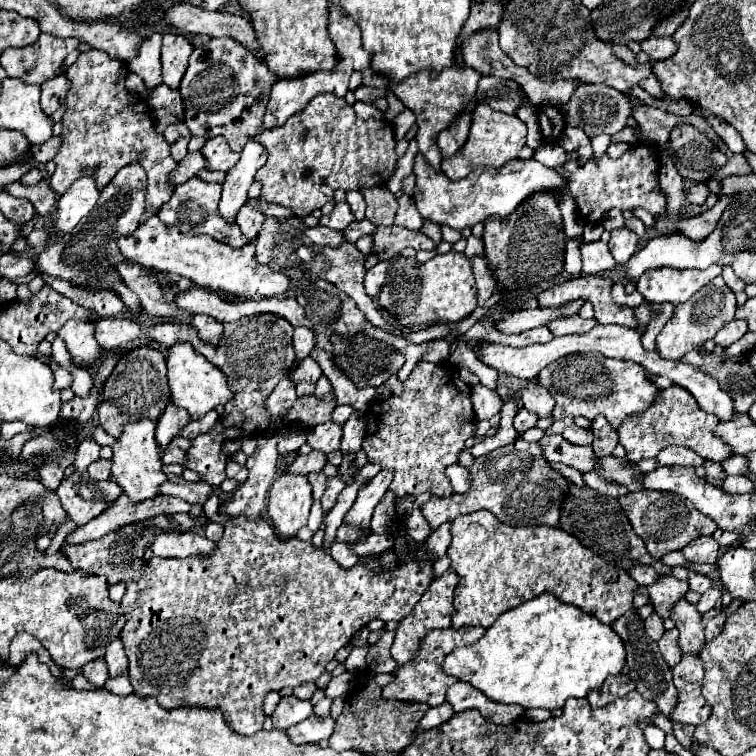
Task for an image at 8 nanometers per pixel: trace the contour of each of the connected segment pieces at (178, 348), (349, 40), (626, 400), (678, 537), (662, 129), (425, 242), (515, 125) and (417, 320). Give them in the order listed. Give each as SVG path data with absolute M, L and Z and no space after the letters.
M176 343L170 347L168 353L168 383L172 391L172 403L178 405L180 409L186 409L192 419L204 417L208 411L216 409L218 405L224 405L232 399L232 391L226 385L224 373L216 369L208 359L200 357L192 345L188 343Z
M330 3L330 21L328 21L330 37L336 45L336 53L342 59L352 59L354 69L364 71L370 67L370 53L364 53L360 45L360 29L358 25L340 13L338 7Z
M574 353L560 357L538 373L538 381L556 399L554 419L564 419L566 415L582 415L594 421L596 415L604 415L616 431L624 419L644 413L644 409L652 405L660 391L656 383L646 377L646 369L638 363L600 357L600 353Z
M636 491L624 497L618 497L626 517L630 519L636 535L646 543L648 553L654 559L660 559L668 551L680 551L692 539L700 535L712 535L718 527L710 517L704 517L696 507L688 505L682 497L664 491Z
M626 95L626 97L630 101L630 105L632 105L632 115L634 115L636 123L642 127L642 135L644 135L646 141L656 143L656 145L664 145L668 141L668 137L670 137L670 131L676 125L691 124L705 134L709 140L718 143L723 153L727 151L726 144L716 135L703 117L695 114L691 114L690 117L676 117L676 115L672 115L668 111L646 105L646 103L638 101L632 95Z
M382 225L378 227L378 233L374 233L374 253L380 253L382 259L398 257L400 249L414 247L414 249L434 249L434 243L428 235L424 235L420 229L404 229L400 225Z
M478 105L476 113L472 115L472 129L468 135L468 141L454 157L442 161L442 171L452 181L458 181L458 179L464 179L472 169L506 165L508 161L518 157L524 145L526 145L526 125L516 115L496 113L494 109L488 109L488 105Z
M448 251L448 253L436 253L430 261L420 263L416 257L398 257L388 267L388 277L384 287L378 293L378 305L394 319L396 325L402 329L422 329L436 323L452 325L462 319L466 319L476 309L476 283L470 271L470 259L464 253Z

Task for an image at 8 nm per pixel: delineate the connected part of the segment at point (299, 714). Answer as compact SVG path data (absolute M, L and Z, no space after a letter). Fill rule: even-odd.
M282 697L272 713L272 723L276 729L288 729L312 715L312 703L300 701L298 697Z

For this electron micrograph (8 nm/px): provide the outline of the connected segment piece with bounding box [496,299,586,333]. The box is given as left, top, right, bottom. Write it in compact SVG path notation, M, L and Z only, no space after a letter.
M578 299L578 301L568 301L564 305L558 305L558 307L522 309L522 311L516 311L516 313L504 317L502 321L498 321L496 327L502 333L524 333L524 331L530 331L534 327L544 327L554 319L566 319L566 317L578 315L578 311L584 303L586 301Z

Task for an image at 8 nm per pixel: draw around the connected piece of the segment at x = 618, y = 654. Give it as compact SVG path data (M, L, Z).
M542 593L506 613L502 613L486 633L468 647L454 649L444 659L444 671L458 677L486 693L492 701L498 703L516 703L524 709L556 709L564 707L570 697L586 697L592 689L600 689L602 681L608 675L618 675L626 663L624 643L618 633L600 623L594 615L580 611L578 607L558 601L552 593Z

